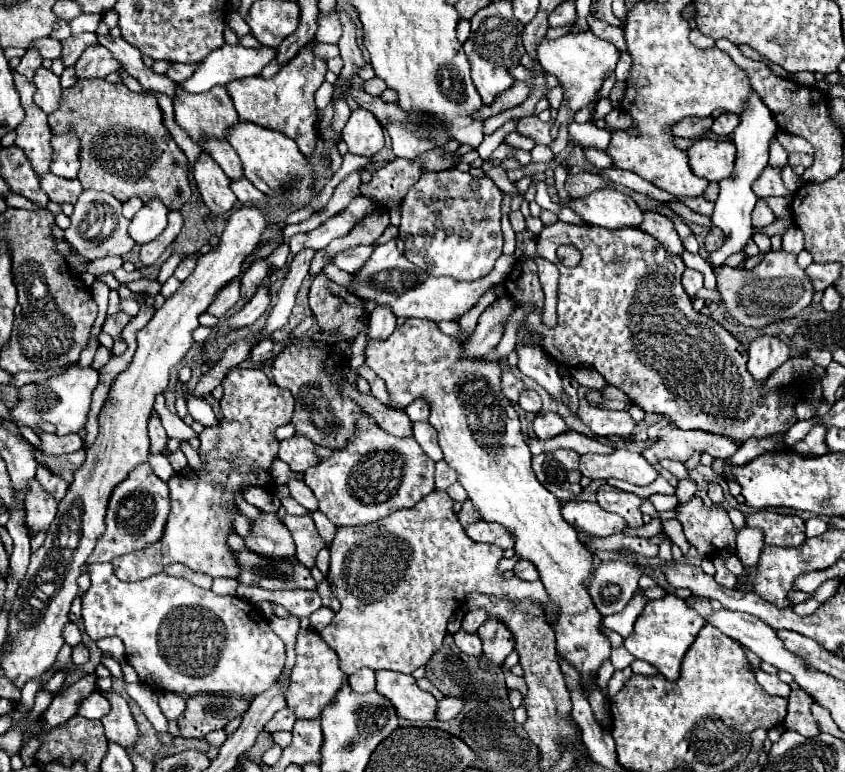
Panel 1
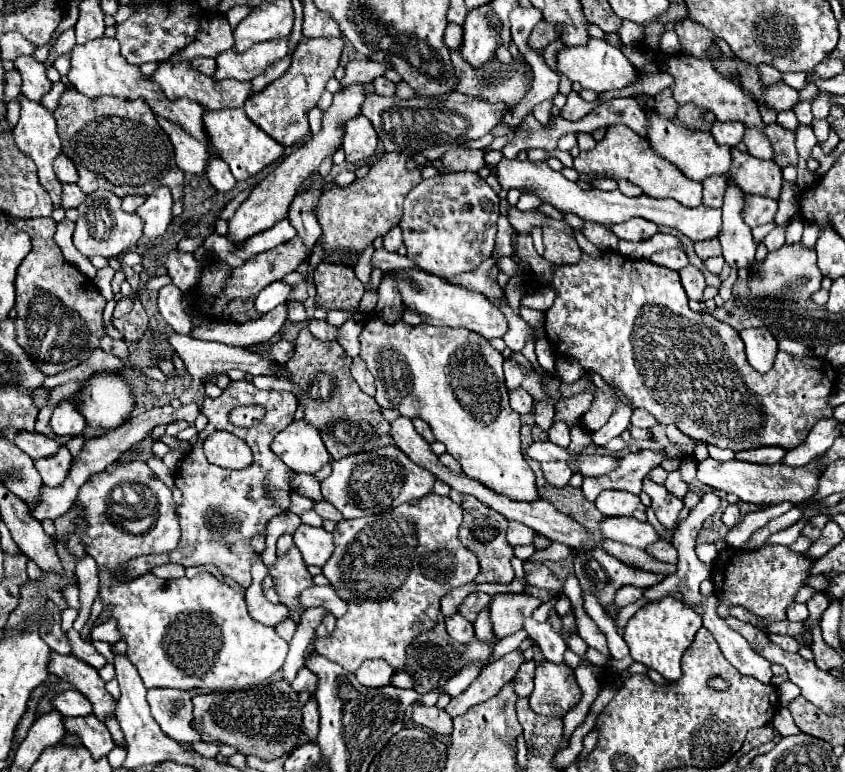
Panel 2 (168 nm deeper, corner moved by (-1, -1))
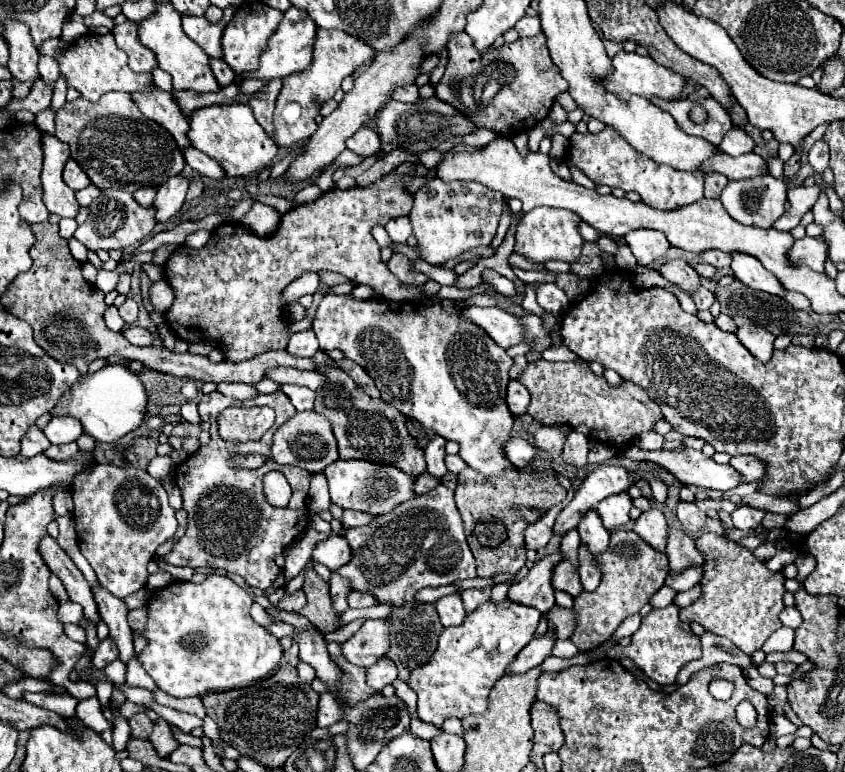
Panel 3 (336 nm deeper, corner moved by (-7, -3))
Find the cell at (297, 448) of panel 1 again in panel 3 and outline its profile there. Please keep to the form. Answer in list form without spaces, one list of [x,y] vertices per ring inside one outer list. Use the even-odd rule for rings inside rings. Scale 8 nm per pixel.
[[[297,412],[291,420],[287,420],[273,436],[273,448],[271,448],[273,460],[279,464],[299,466],[311,474],[323,472],[329,464],[333,464],[337,456],[337,444],[335,436],[331,432],[331,424],[327,418],[319,416],[317,412]]]

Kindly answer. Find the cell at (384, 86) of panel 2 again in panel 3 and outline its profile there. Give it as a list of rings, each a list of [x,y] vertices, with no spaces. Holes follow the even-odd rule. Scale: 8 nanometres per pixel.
[[[409,84],[409,86],[395,88],[395,92],[393,92],[391,98],[397,100],[397,102],[415,102],[415,100],[419,98],[419,94],[417,94],[417,86],[415,86],[415,84]]]

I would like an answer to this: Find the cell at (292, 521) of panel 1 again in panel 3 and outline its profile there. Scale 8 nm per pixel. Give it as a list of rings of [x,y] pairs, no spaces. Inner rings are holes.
[[[329,536],[327,540],[321,540],[313,548],[313,560],[327,566],[331,572],[335,572],[339,566],[347,564],[351,552],[349,544],[343,536]]]

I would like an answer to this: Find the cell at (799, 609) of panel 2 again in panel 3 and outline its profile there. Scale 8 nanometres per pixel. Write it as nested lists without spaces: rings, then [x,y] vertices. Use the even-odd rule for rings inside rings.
[[[785,608],[783,612],[781,612],[781,622],[783,622],[783,626],[789,626],[789,628],[799,628],[801,626],[801,622],[803,622],[803,618],[801,618],[801,612],[797,610],[797,608]]]

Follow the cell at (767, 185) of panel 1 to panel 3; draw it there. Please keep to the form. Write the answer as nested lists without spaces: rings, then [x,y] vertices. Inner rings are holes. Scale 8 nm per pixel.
[[[719,152],[713,160],[709,160],[703,166],[703,172],[723,172],[729,180],[747,180],[755,176],[767,174],[767,162],[755,152],[741,154],[741,156],[729,156]]]

